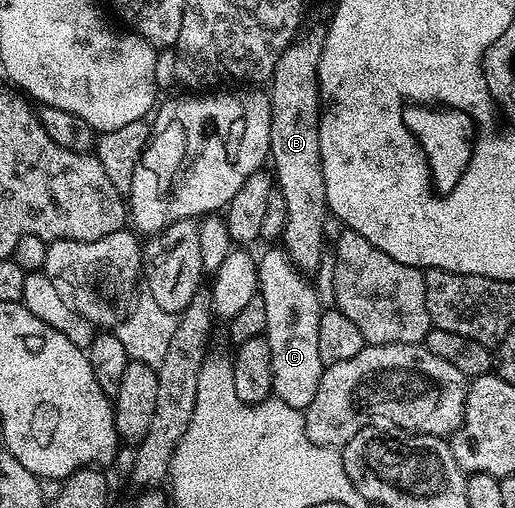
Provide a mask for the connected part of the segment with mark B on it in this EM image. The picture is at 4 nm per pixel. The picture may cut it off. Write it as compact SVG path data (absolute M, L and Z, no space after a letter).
M313 27L302 30L297 38L278 59L275 65L271 85L273 91L268 92L269 112L271 113L271 133L269 134L269 159L272 174L275 176L276 190L281 192L286 202L286 225L283 234L283 249L289 260L302 273L317 271L321 267L321 250L325 243L325 215L327 219L327 193L321 168L321 150L319 149L319 125L321 124L321 107L319 106L319 84L317 70L325 44L325 31Z

